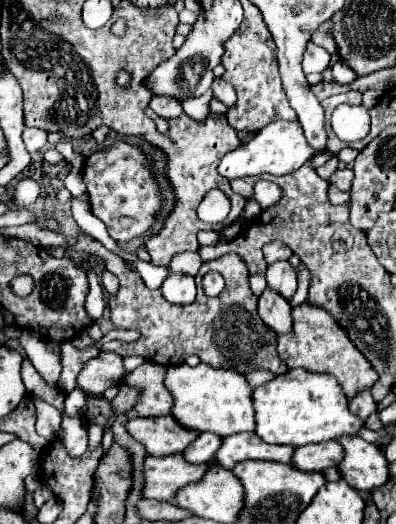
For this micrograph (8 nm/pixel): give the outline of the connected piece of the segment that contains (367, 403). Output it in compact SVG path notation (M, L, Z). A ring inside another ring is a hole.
M363 389L355 397L349 399L349 409L351 409L351 413L359 415L361 419L367 419L371 413L375 413L377 403L375 403L371 391L369 389Z

